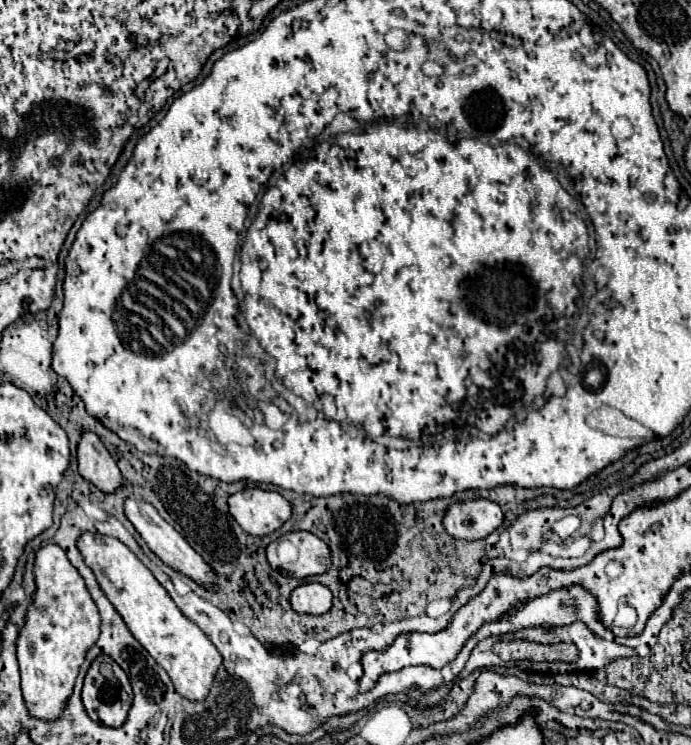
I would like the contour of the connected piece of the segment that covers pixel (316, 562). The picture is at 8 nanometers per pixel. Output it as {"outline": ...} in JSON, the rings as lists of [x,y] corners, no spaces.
{"outline":[[[289,532],[281,540],[289,540],[299,550],[299,560],[293,564],[285,564],[279,560],[277,542],[267,546],[267,560],[269,564],[289,576],[307,578],[315,574],[325,574],[331,568],[331,550],[329,546],[311,532]]]}

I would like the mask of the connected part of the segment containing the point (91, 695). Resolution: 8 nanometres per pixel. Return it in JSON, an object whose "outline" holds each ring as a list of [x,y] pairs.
{"outline":[[[109,656],[95,658],[95,662],[91,664],[91,668],[85,676],[81,696],[83,696],[83,704],[85,704],[87,714],[97,724],[103,724],[109,728],[119,728],[127,720],[127,712],[129,712],[131,702],[133,702],[133,690],[131,690],[127,674]]]}

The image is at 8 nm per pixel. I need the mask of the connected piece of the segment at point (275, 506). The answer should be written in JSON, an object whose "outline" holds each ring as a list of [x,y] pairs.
{"outline":[[[245,488],[229,496],[229,512],[253,536],[267,536],[291,518],[291,504],[277,492]]]}

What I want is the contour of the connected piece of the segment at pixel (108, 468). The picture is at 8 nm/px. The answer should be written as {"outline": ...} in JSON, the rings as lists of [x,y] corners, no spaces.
{"outline":[[[93,432],[83,434],[77,448],[77,456],[79,456],[79,474],[87,482],[97,486],[103,494],[113,494],[117,488],[121,488],[123,484],[121,470],[117,468],[115,460],[109,456],[97,434]]]}

